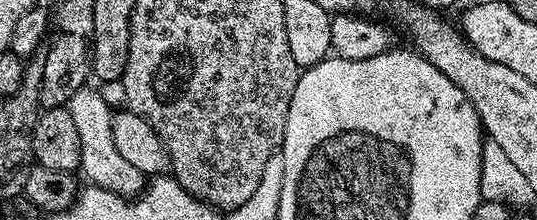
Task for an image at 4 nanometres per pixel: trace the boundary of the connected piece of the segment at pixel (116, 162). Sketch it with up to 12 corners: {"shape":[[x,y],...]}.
{"shape":[[83,86],[68,105],[91,185],[133,198],[148,177],[112,142],[112,107]]}

